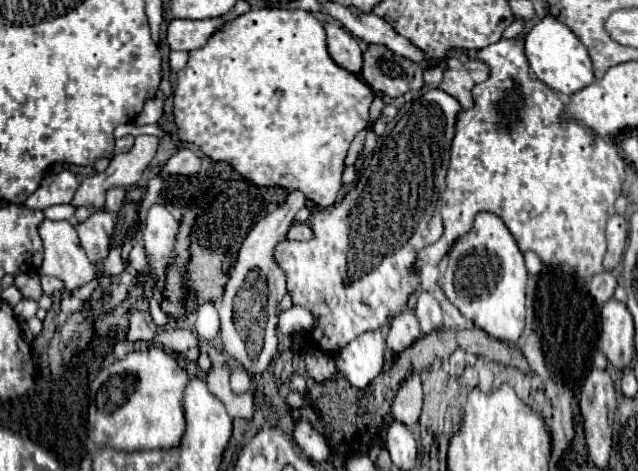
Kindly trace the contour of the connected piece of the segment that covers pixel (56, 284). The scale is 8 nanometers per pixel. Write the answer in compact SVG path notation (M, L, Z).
M41 276L41 288L47 296L53 294L53 290L59 290L63 288L63 282L59 278L53 278L53 276Z

